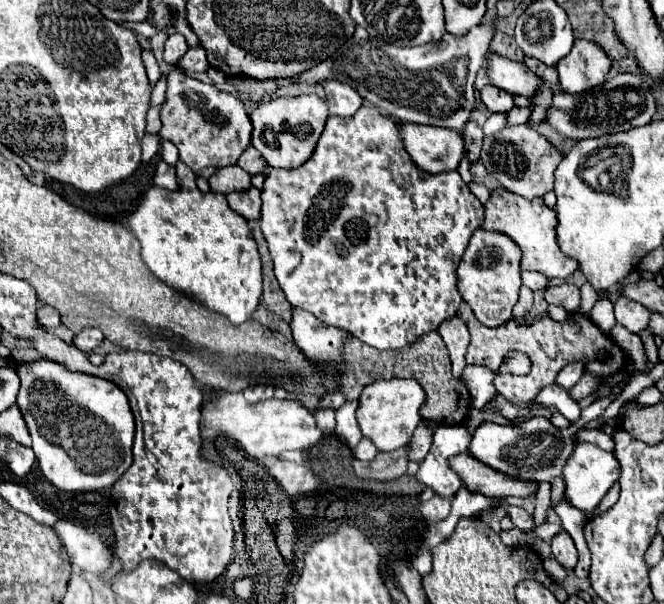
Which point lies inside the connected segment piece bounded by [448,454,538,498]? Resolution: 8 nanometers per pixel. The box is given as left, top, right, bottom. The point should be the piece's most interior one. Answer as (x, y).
(477, 478)

